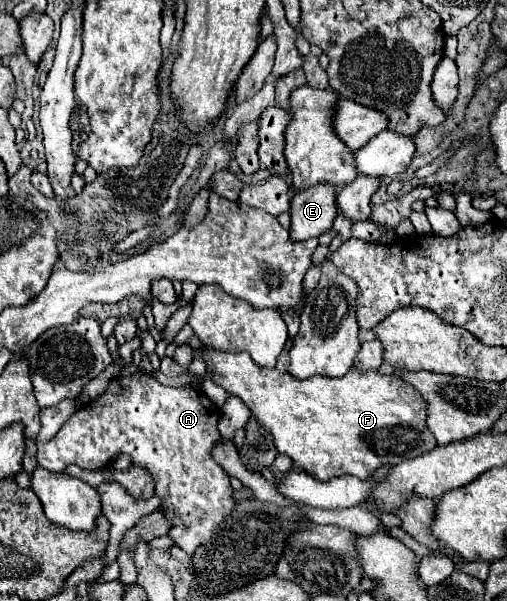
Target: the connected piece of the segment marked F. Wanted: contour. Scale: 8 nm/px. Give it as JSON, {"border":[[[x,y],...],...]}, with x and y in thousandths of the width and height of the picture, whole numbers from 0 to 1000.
{"border":[[[408,581],[408,584],[400,587],[400,597],[404,597],[408,611],[424,614],[424,617],[420,617],[424,637],[436,641],[436,644],[440,644],[444,651],[452,651],[456,657],[475,661],[479,671],[495,681],[495,691],[499,691],[523,714],[535,717],[538,734],[542,734],[550,754],[570,757],[570,760],[578,764],[578,777],[598,780],[598,784],[613,787],[617,794],[625,794],[625,797],[633,797],[633,800],[645,800],[645,797],[653,797],[653,794],[673,794],[673,790],[696,790],[696,794],[708,794],[712,800],[720,800],[720,797],[732,797],[732,790],[736,790],[748,777],[755,777],[755,774],[783,774],[783,770],[791,770],[791,767],[799,767],[799,764],[826,760],[826,757],[846,754],[850,747],[862,744],[862,734],[858,734],[858,727],[850,724],[850,717],[846,717],[846,710],[842,710],[842,704],[838,704],[838,697],[842,697],[842,667],[838,667],[807,637],[799,637],[799,634],[795,634],[791,627],[783,627],[783,624],[771,624],[771,627],[767,627],[767,624],[751,624],[751,621],[744,621],[744,617],[740,617],[740,621],[708,621],[704,614],[692,614],[684,624],[677,624],[677,627],[669,627],[669,631],[657,631],[657,627],[609,627],[609,631],[602,631],[602,634],[590,634],[590,631],[570,627],[570,621],[554,621],[550,614],[531,614],[531,611],[499,607],[499,601],[495,601],[495,594],[491,594],[487,584],[475,584],[475,587],[436,587],[436,584]]]}

